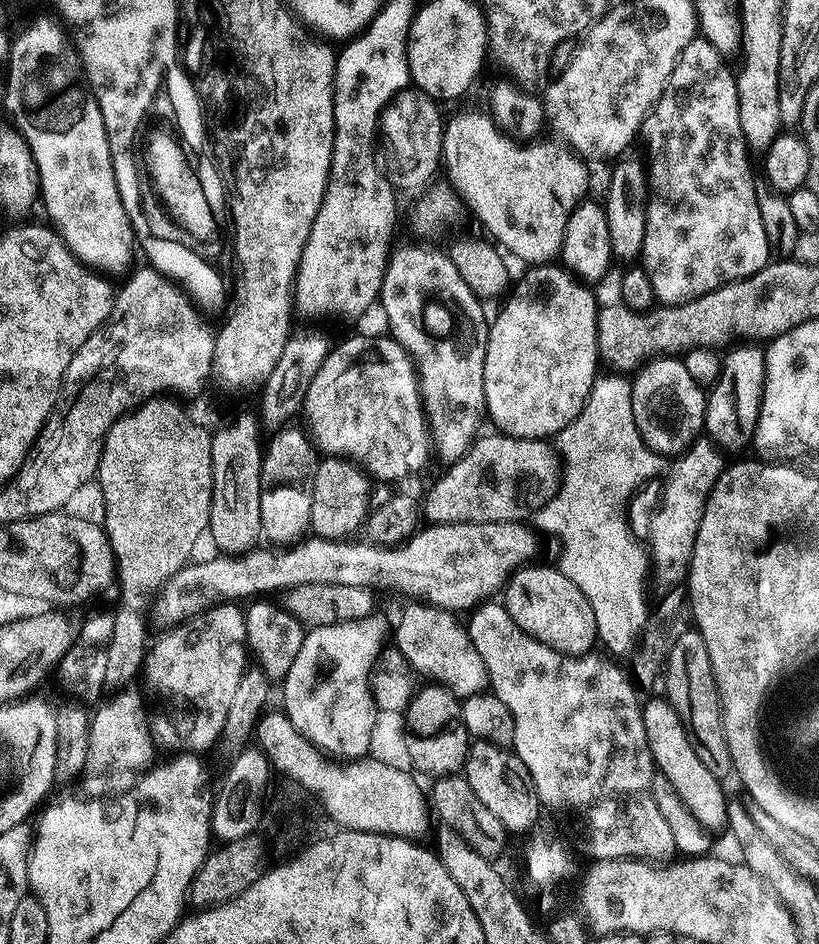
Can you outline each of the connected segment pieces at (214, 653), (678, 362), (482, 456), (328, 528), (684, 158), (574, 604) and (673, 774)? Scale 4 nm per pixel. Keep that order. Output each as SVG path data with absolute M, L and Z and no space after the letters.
M236 602L207 608L205 612L192 617L192 633L189 636L180 629L183 627L176 626L173 632L166 633L162 640L151 647L146 658L146 672L148 670L148 676L156 687L156 709L151 709L150 723L153 741L161 749L169 748L172 754L204 754L207 748L215 744L220 731L225 731L227 712L246 669L240 665L240 640L246 644L248 642L244 613L245 609Z
M652 358L631 377L632 413L645 446L665 458L675 458L705 431L706 392L690 378L683 359Z
M481 435L463 458L449 463L444 476L433 482L432 489L424 496L424 504L422 500L422 516L428 524L515 525L516 520L535 517L546 502L554 498L556 489L560 487L562 470L553 449L549 445L548 449L544 440L518 440L515 436L495 435Z
M324 458L317 463L312 473L310 528L321 540L343 540L351 537L351 532L361 531L364 519L368 517L370 505L373 503L373 481L369 473L356 464L359 463L348 458Z
M703 38L691 40L684 48L680 61L674 66L658 102L648 113L642 129L642 140L648 143L648 156L646 155L646 167L648 169L648 213L646 214L646 234L644 245L640 251L642 266L646 274L650 274L650 282L654 285L654 294L661 305L674 305L688 303L700 295L710 294L718 290L726 283L734 283L735 280L746 279L762 270L770 260L770 249L766 230L762 230L762 214L758 214L758 202L754 194L753 179L748 178L747 152L742 128L739 125L738 90L736 89L736 77L733 69L728 69L723 64L721 53L712 47L710 41Z
M521 566L511 573L502 589L502 603L512 621L526 634L531 636L538 634L539 638L542 636L542 628L546 620L550 620L544 614L560 612L552 622L554 626L546 630L546 638L550 636L556 642L555 646L558 646L558 652L561 652L563 656L589 655L593 648L588 645L588 642L598 642L598 640L590 640L590 638L598 637L596 619L590 618L592 613L590 602L586 602L586 596L582 594L582 590L578 590L578 586L574 586L574 582L570 582L570 578L566 578L566 574L562 574L559 567L528 567Z
M667 698L660 700L645 699L642 704L642 726L646 726L646 742L650 746L650 754L655 771L674 786L674 794L682 798L686 810L702 822L702 826L709 830L723 829L728 822L728 801L729 797L724 796L725 785L706 766L698 754L694 754L694 746L690 746L688 731L684 729L682 718L678 710Z

